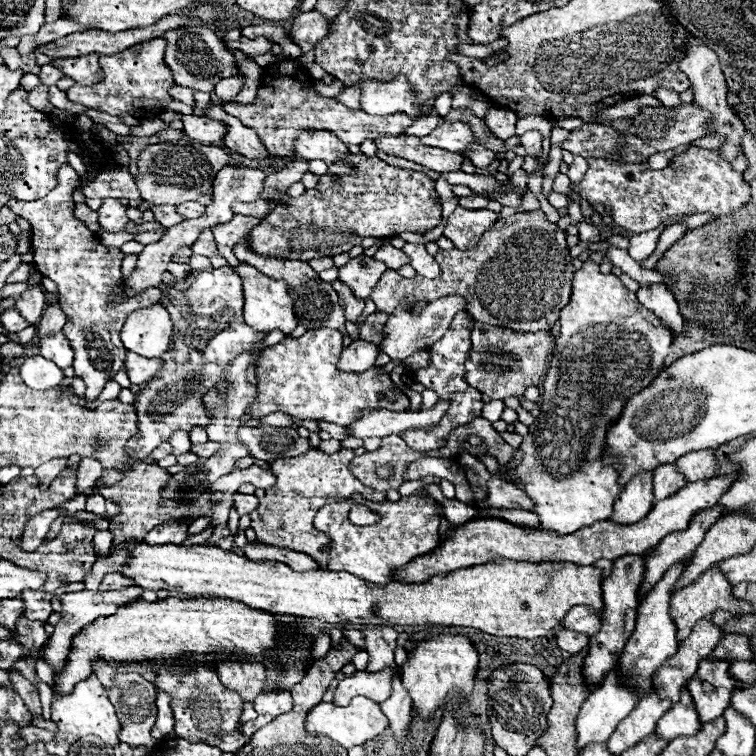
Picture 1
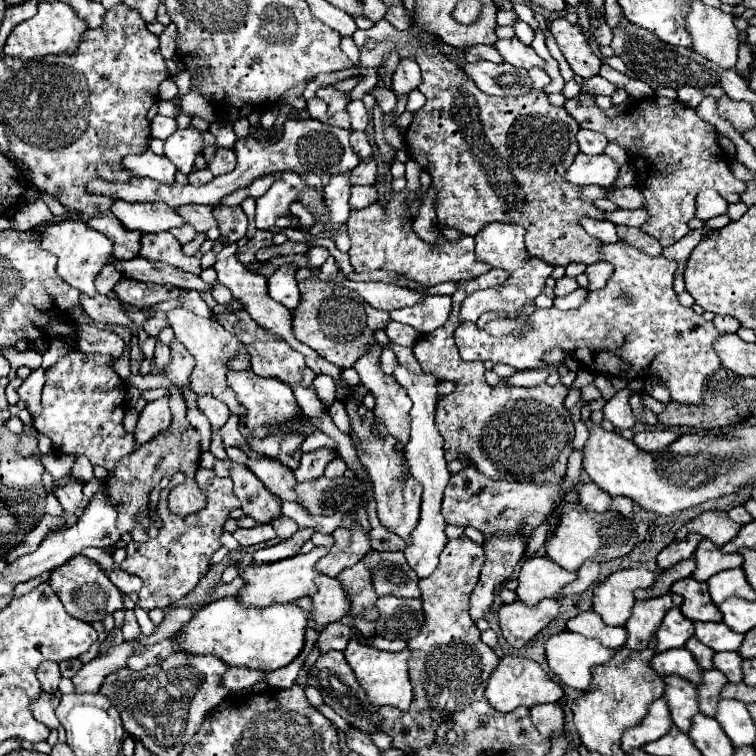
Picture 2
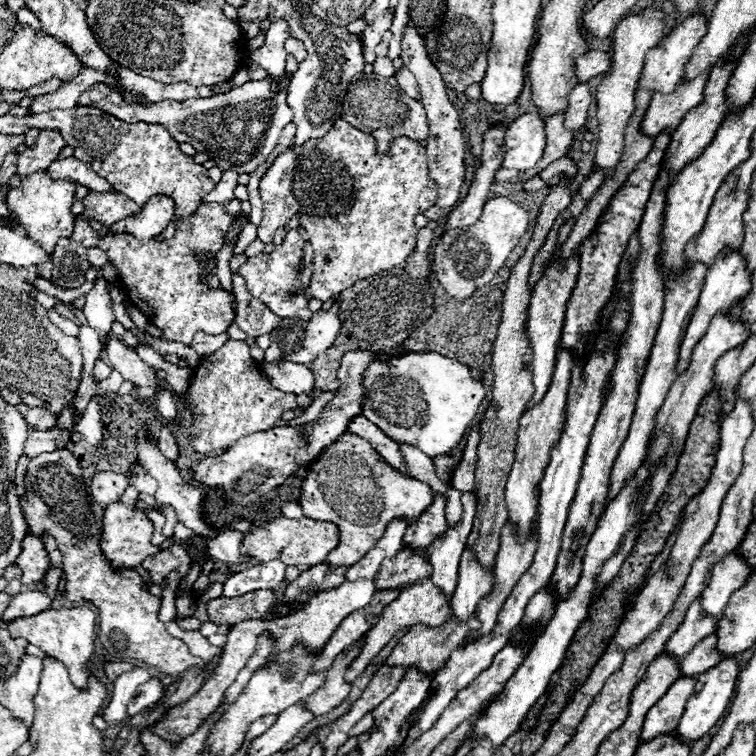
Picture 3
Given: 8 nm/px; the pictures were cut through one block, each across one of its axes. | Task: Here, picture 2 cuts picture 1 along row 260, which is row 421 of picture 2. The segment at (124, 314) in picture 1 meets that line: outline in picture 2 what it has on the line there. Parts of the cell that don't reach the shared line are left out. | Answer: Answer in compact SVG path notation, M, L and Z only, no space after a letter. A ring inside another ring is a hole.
M70 350L46 370L46 384L42 388L42 414L34 416L34 428L52 440L52 448L62 454L86 454L96 466L114 470L116 462L134 452L134 436L122 426L128 402L128 386L114 372L108 356L88 356Z

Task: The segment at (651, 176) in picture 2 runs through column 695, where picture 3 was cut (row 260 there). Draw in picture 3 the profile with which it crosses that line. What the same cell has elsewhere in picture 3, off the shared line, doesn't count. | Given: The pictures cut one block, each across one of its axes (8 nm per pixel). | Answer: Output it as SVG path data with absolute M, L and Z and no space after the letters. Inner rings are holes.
M102 192L98 196L86 196L82 200L84 212L76 216L74 222L74 234L70 236L80 246L96 246L106 252L110 262L116 266L118 284L124 288L124 294L132 306L142 310L148 318L148 322L162 330L164 336L170 340L190 344L196 332L204 332L208 336L218 336L228 330L228 326L234 322L234 310L232 304L236 296L224 288L208 288L206 282L200 282L202 274L208 274L208 262L200 260L196 254L208 254L216 256L224 244L226 234L230 226L246 216L240 212L238 216L228 216L224 212L222 204L212 202L212 206L200 206L192 216L184 218L176 230L176 246L170 246L170 240L138 240L132 234L106 234L100 236L88 222L88 218L104 224L114 226L116 222L124 220L126 216L134 216L140 212L140 206L132 202L126 196L120 196L120 192L110 194Z

